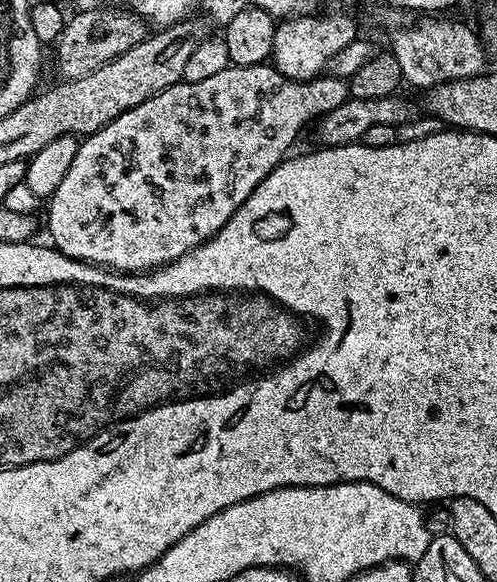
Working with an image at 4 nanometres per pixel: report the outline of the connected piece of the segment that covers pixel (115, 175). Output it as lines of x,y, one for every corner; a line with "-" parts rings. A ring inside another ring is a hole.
231,64
224,68
224,72
216,72
216,76
210,77
209,80
177,82
164,92
144,100
144,104
128,108
128,112
116,116
116,120
104,124
102,130
87,134
79,141
76,156
72,156
72,164
64,175
64,180
60,180
60,188
56,188
56,192
48,199
50,207
46,210
46,226
50,229
49,241
54,249
59,250
64,256
81,262
91,262
94,266
124,274
140,274
157,270
159,266
167,266
169,262
175,262
180,256
207,242
212,235
218,234
220,228
224,228
224,224
228,224
228,220
232,220
235,212
246,203
248,196
252,196
254,189
291,153
290,145
297,140
298,133
310,121
313,123
319,116
332,112
348,98
350,98
350,83
345,78
319,76
304,82
296,82
292,78
284,77
272,64
260,66

